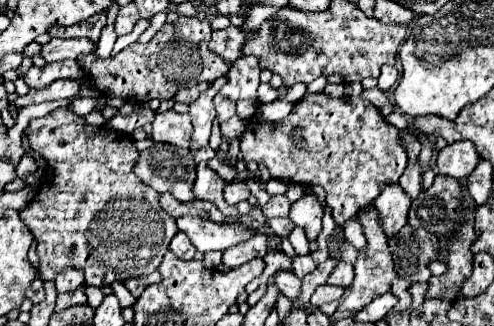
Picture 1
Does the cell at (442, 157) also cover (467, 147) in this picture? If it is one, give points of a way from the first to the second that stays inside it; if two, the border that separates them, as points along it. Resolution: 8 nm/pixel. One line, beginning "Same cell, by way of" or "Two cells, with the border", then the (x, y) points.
Same cell, by way of (454, 150)

